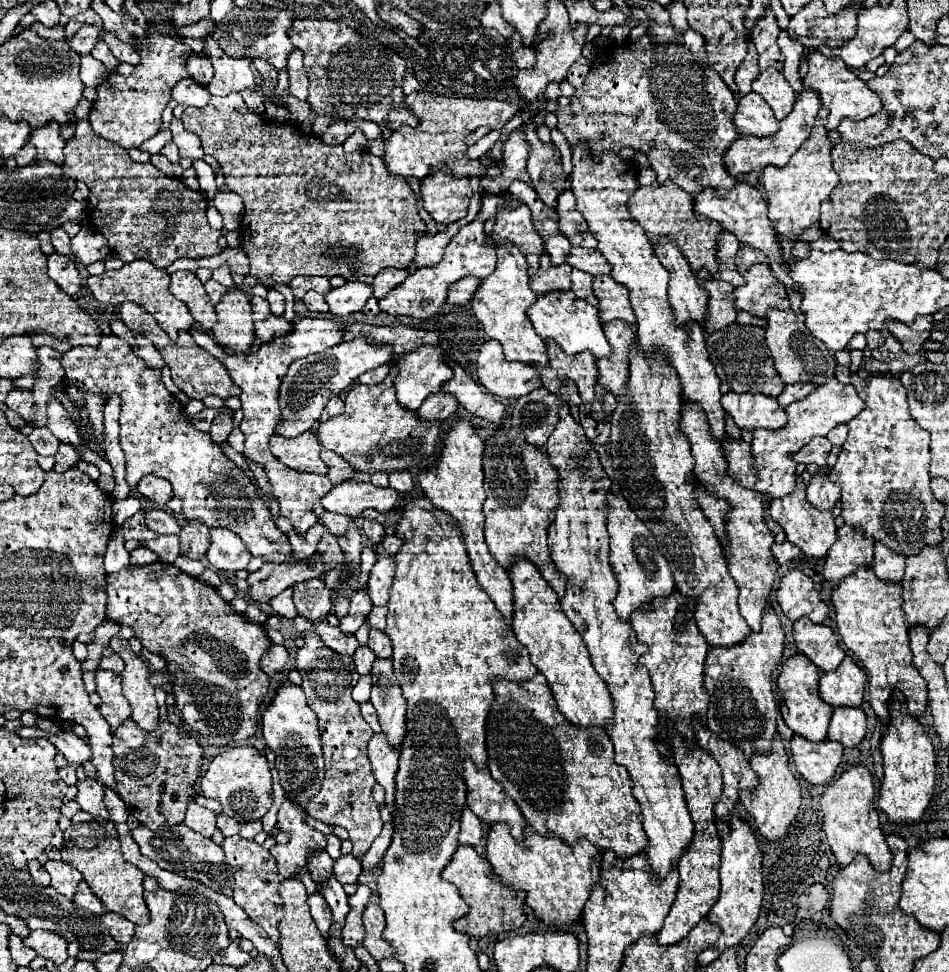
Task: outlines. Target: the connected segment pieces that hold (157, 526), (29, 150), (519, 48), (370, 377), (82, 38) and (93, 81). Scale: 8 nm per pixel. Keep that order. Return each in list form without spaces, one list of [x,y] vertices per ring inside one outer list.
[[[145,510],[145,522],[147,522],[147,528],[151,528],[153,532],[159,532],[159,534],[177,534],[179,532],[177,518],[167,510]]]
[[[27,142],[27,144],[19,150],[19,154],[15,156],[15,160],[17,160],[17,166],[21,166],[21,168],[33,164],[33,162],[35,162],[35,148],[33,148],[33,144]]]
[[[517,32],[509,38],[509,46],[515,52],[519,68],[533,68],[535,66],[535,48],[533,46],[523,46]]]
[[[387,364],[385,366],[379,366],[379,368],[375,368],[375,370],[365,372],[363,376],[359,376],[359,382],[361,384],[379,384],[387,376],[387,372],[389,372],[389,366]]]
[[[87,24],[87,26],[83,26],[73,38],[71,38],[71,48],[77,52],[77,54],[89,54],[91,50],[93,50],[93,46],[95,46],[95,42],[101,38],[101,28],[97,28],[97,26],[91,26],[91,24]]]
[[[81,56],[81,82],[85,86],[97,88],[103,78],[107,76],[107,70],[103,68],[103,64],[91,56]]]

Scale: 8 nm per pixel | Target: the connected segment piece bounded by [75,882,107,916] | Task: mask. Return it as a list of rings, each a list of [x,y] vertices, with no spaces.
[[[81,882],[81,884],[77,886],[77,892],[75,892],[75,904],[81,906],[83,910],[91,912],[91,914],[97,914],[97,916],[101,916],[101,914],[107,912],[107,910],[103,910],[103,904],[99,902],[99,898],[91,892],[91,888],[87,886],[87,882]]]

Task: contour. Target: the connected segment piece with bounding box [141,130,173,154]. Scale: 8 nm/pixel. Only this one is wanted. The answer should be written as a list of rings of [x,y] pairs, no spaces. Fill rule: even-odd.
[[[161,130],[161,132],[157,132],[153,138],[149,138],[147,142],[143,142],[141,144],[141,150],[147,150],[149,154],[157,154],[167,142],[171,142],[171,132],[169,130]]]

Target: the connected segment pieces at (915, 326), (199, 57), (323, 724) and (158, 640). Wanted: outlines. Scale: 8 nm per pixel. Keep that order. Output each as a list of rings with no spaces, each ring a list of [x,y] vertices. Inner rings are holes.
[[[919,316],[913,324],[899,324],[887,320],[885,328],[901,342],[903,350],[907,354],[915,354],[921,350],[921,344],[929,338],[931,332],[931,316]]]
[[[193,54],[187,58],[187,70],[191,78],[195,78],[199,84],[209,84],[213,78],[213,66],[205,54]]]
[[[314,630],[305,632],[303,638],[305,644],[297,650],[295,660],[297,660],[297,670],[303,676],[301,688],[307,694],[307,704],[315,710],[319,718],[323,758],[327,766],[321,790],[311,800],[311,804],[307,804],[307,814],[325,824],[343,826],[349,832],[349,840],[353,844],[351,854],[355,858],[361,858],[369,850],[373,840],[379,836],[383,822],[377,804],[371,796],[371,788],[377,784],[367,754],[367,742],[373,738],[373,730],[363,720],[359,704],[351,698],[351,690],[359,680],[359,672],[355,670],[353,658],[331,652],[319,640]]]
[[[155,562],[155,564],[149,564],[149,566],[129,566],[129,568],[123,568],[119,572],[113,572],[113,574],[107,574],[107,618],[117,622],[117,624],[123,624],[123,626],[129,626],[133,628],[135,632],[135,638],[153,654],[159,654],[167,660],[167,672],[173,676],[171,680],[171,692],[175,696],[175,706],[181,714],[181,720],[183,724],[193,730],[201,740],[205,740],[207,744],[211,746],[231,746],[231,744],[237,744],[237,742],[245,742],[249,738],[255,736],[257,728],[259,728],[259,712],[261,712],[261,706],[265,706],[265,698],[269,696],[269,676],[259,668],[259,660],[263,656],[263,652],[267,652],[267,648],[271,646],[271,640],[267,638],[267,632],[263,628],[263,624],[259,622],[253,622],[249,620],[245,614],[239,614],[233,610],[233,606],[223,600],[217,590],[209,584],[205,584],[203,580],[199,578],[193,578],[185,572],[181,572],[179,568],[175,568],[173,564],[167,564],[167,562]],[[223,680],[231,680],[231,686],[221,686]]]

